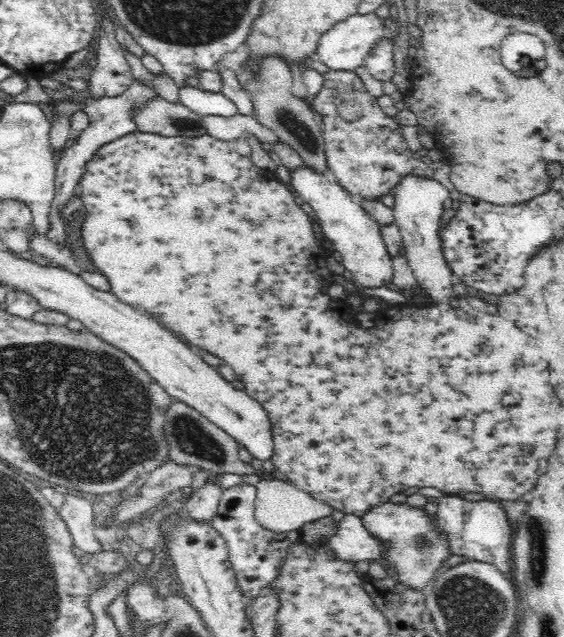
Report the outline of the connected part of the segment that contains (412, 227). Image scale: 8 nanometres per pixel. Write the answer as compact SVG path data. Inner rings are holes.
M406 180L401 182L393 192L395 204L393 206L395 225L398 226L403 238L403 250L406 251L408 266L416 273L419 286L428 291L428 296L438 302L448 302L454 292L444 292L453 290L452 270L444 260L440 260L440 242L437 229L441 228L441 221L444 220L445 208L452 195L448 188L435 180L417 181Z

